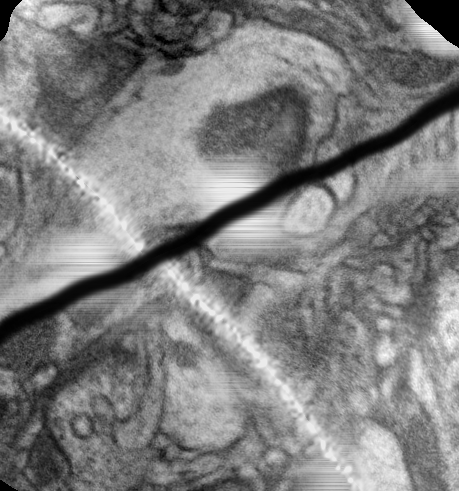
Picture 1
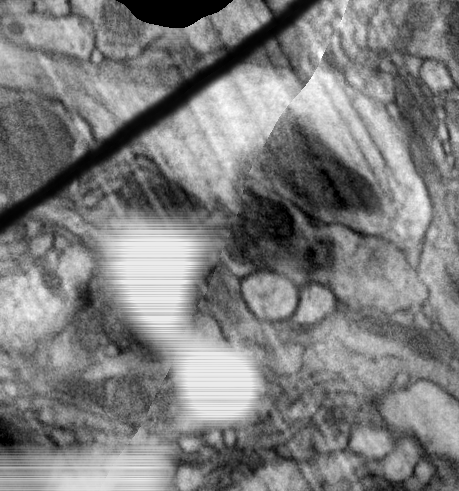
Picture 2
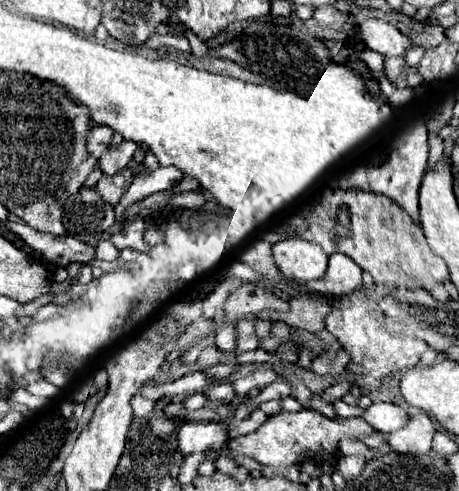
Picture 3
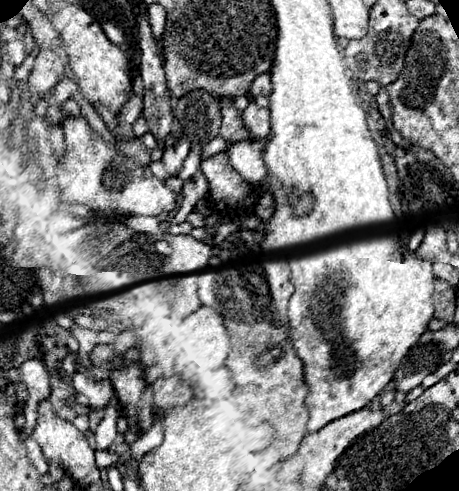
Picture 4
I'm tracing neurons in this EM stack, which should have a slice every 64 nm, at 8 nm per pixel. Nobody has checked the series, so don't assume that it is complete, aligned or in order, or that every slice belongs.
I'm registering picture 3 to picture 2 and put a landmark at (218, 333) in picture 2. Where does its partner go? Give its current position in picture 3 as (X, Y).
(241, 289)

